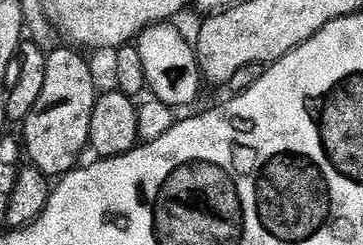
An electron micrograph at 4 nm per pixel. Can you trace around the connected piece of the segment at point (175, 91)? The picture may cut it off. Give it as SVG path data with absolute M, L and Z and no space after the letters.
M162 22L145 28L137 37L135 47L142 59L148 91L153 91L150 93L156 99L170 104L175 110L181 110L200 98L203 77L194 45L185 41L184 34L175 25L173 22Z

